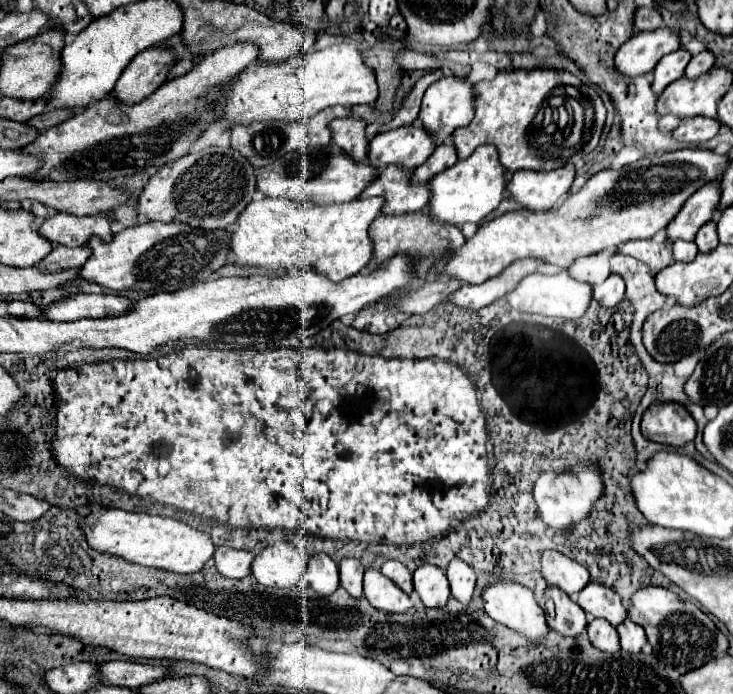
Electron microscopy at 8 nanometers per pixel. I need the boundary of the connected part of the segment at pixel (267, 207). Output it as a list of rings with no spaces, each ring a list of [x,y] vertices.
[[[380,196],[368,198],[368,200],[352,200],[344,204],[296,204],[294,200],[270,200],[262,198],[256,202],[250,202],[238,216],[238,228],[234,228],[228,238],[230,252],[234,254],[232,264],[242,268],[266,268],[266,270],[286,270],[286,272],[298,272],[302,268],[312,268],[326,278],[340,282],[344,278],[350,278],[358,274],[362,268],[370,264],[372,258],[372,240],[368,238],[368,228],[372,220],[380,214],[380,208],[384,206],[384,200]]]

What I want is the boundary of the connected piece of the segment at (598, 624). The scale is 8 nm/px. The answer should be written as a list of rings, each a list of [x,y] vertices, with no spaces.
[[[594,618],[590,624],[588,624],[588,636],[590,636],[590,642],[594,644],[594,648],[602,650],[602,652],[608,652],[608,654],[614,654],[620,650],[620,640],[618,640],[618,632],[612,624],[608,624],[608,620],[604,618]]]

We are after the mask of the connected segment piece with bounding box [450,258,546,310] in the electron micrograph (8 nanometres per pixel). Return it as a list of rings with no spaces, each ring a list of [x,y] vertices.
[[[536,258],[518,260],[518,262],[510,264],[508,268],[504,268],[504,272],[500,272],[498,276],[486,280],[484,284],[478,284],[478,286],[466,286],[464,284],[460,290],[456,290],[450,296],[450,302],[456,302],[462,308],[480,310],[480,308],[504,298],[506,294],[510,294],[522,278],[536,272],[544,264],[546,264],[544,260],[536,260]]]

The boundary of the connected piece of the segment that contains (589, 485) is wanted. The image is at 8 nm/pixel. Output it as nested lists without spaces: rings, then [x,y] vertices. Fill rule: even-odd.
[[[594,466],[578,468],[572,472],[552,472],[544,474],[534,486],[534,498],[540,510],[540,518],[552,528],[568,528],[568,524],[576,524],[588,516],[590,508],[596,504],[602,494],[602,476]]]

